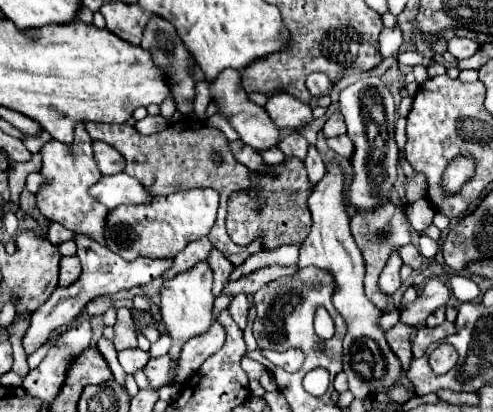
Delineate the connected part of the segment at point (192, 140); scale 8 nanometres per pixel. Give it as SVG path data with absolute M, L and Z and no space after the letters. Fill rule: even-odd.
M188 118L180 120L178 124L170 124L166 130L150 134L150 136L142 136L130 124L88 122L86 130L92 138L114 146L126 158L126 170L124 172L138 178L156 196L168 196L168 194L174 194L180 190L192 190L192 188L214 188L214 190L218 190L220 192L220 208L218 208L218 218L216 218L216 224L214 224L208 240L234 266L240 266L248 256L252 256L264 248L262 238L256 238L248 248L242 248L242 246L234 244L230 240L230 236L226 234L224 218L226 218L226 202L228 202L230 194L242 192L242 190L248 192L254 188L254 184L252 184L252 172L244 164L236 162L236 158L230 152L228 140L220 130L208 126L206 122L188 120ZM214 152L218 152L222 156L222 162L214 162L210 158Z

